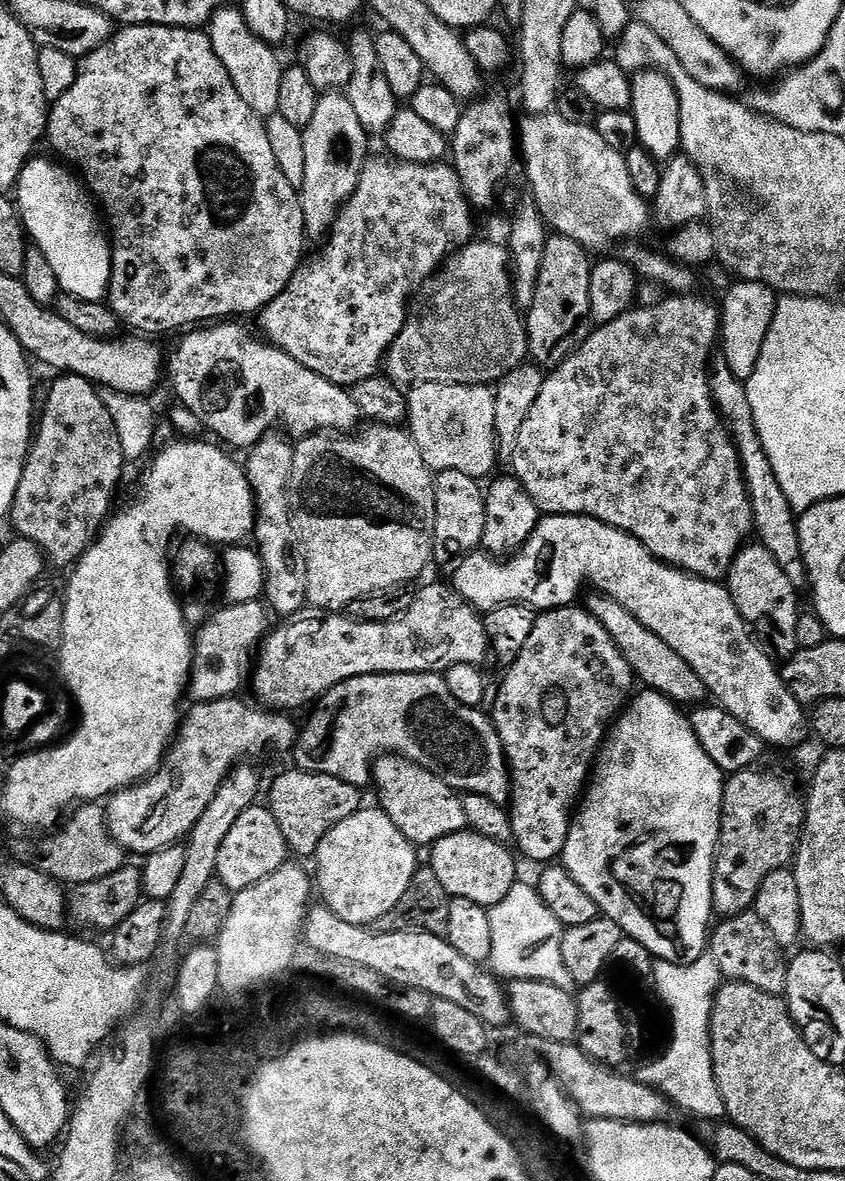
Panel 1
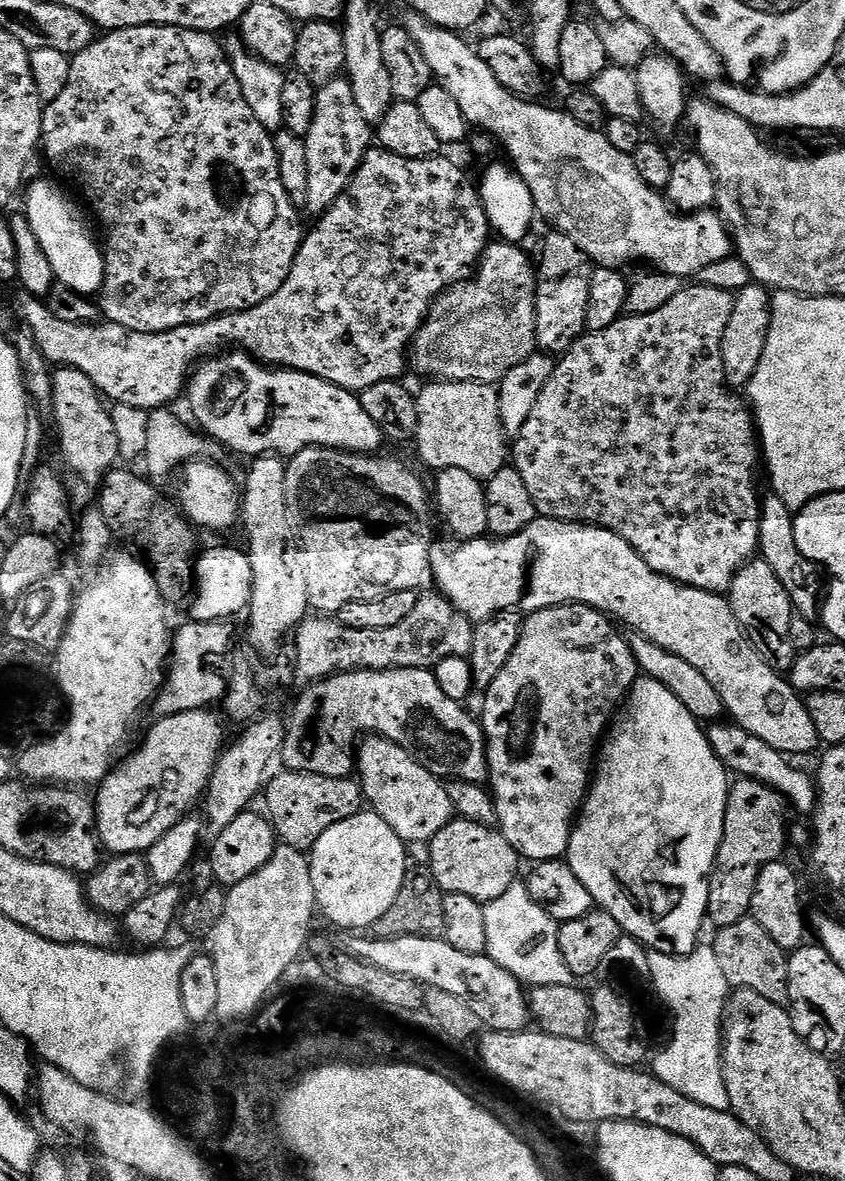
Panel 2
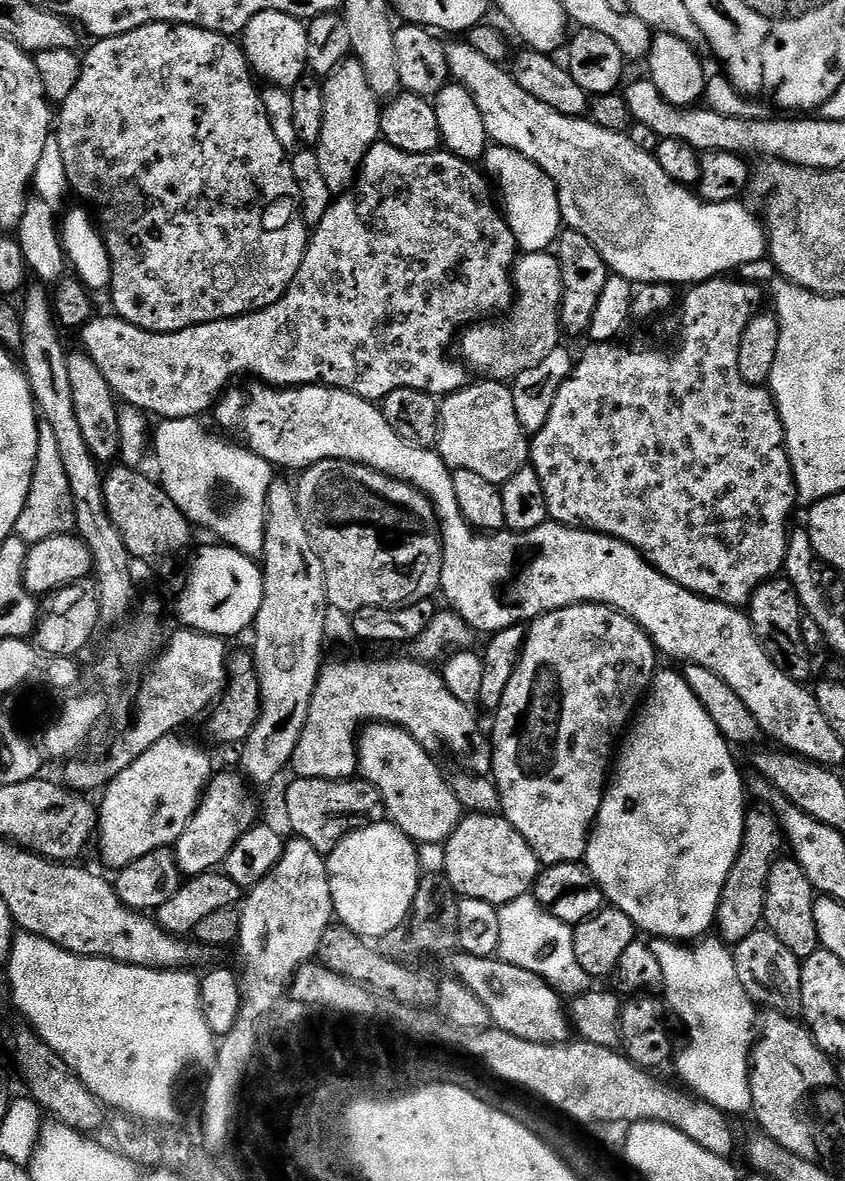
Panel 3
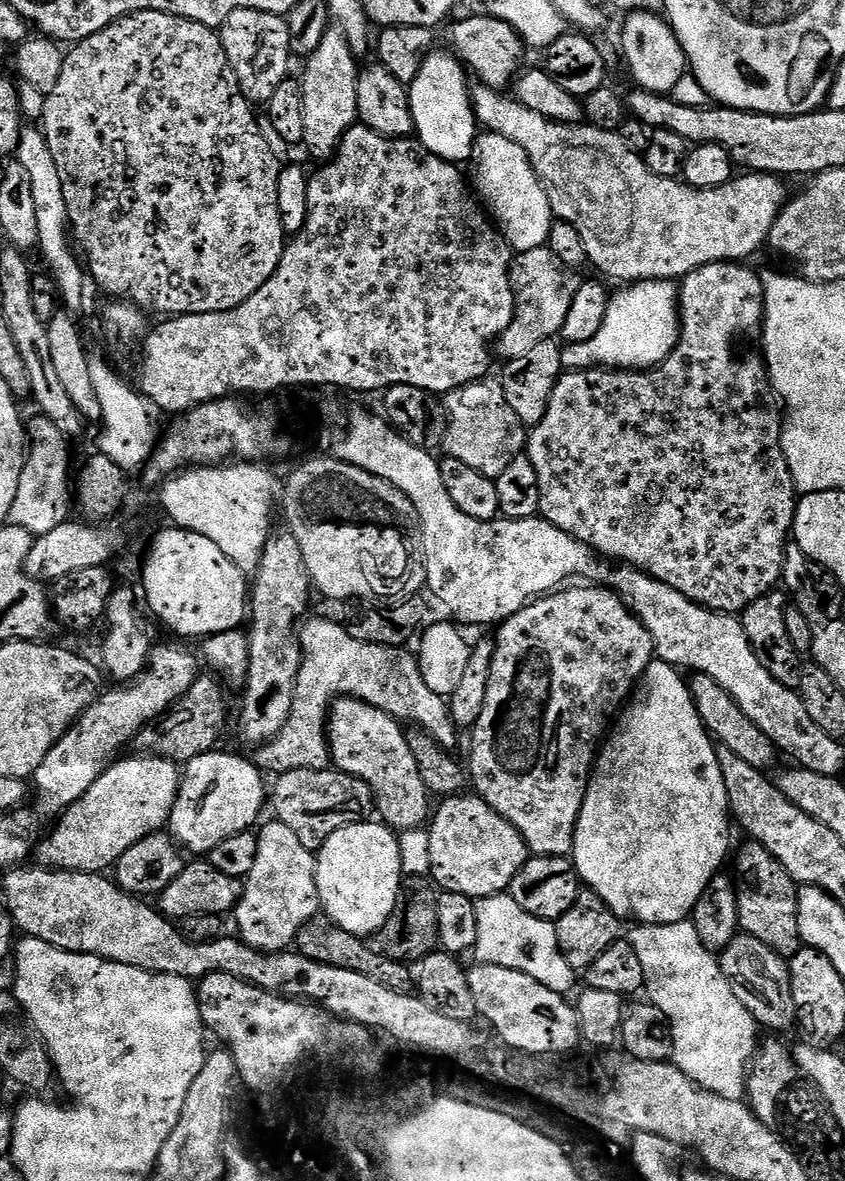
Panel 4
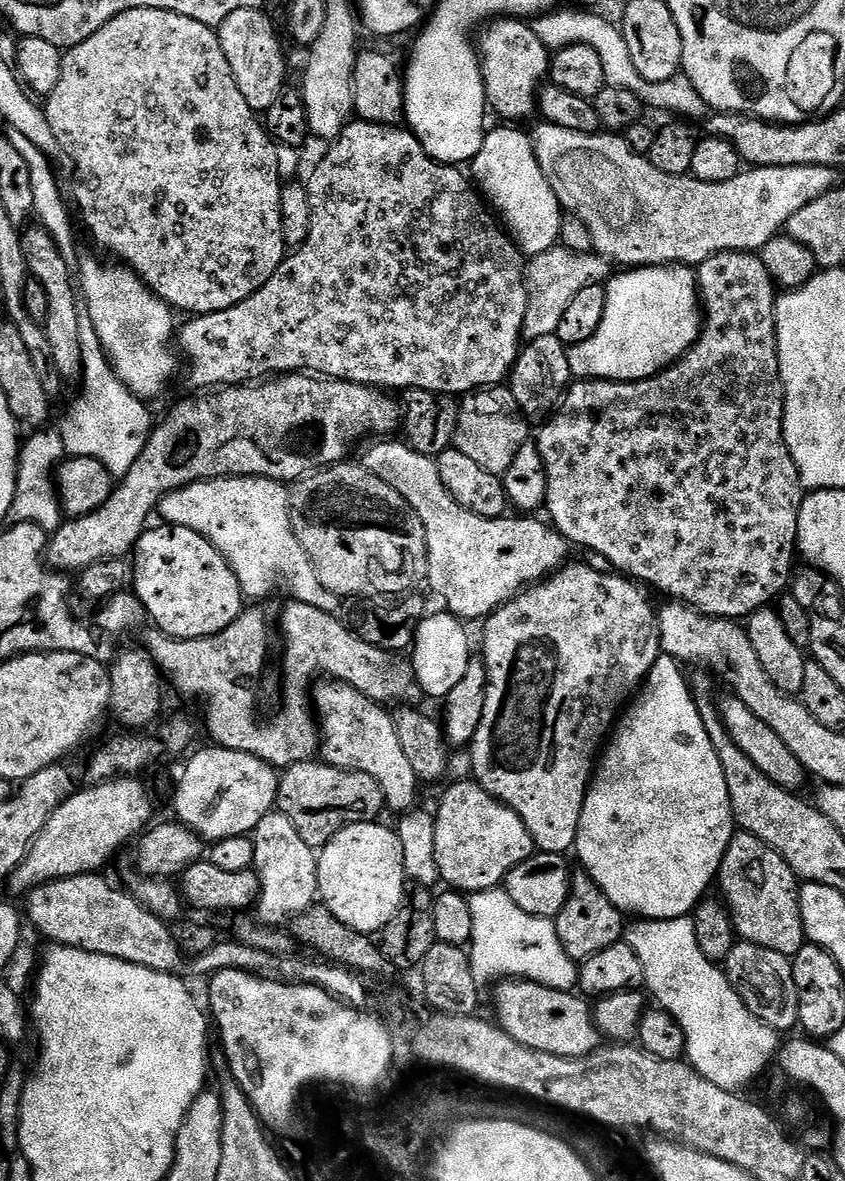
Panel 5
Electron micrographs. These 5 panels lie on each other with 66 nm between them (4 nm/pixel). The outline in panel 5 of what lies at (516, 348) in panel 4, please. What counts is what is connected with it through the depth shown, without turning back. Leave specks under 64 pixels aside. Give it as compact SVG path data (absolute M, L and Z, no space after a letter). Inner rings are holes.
M563 246L546 250L531 257L524 269L526 288L526 318L524 319L525 341L556 335L559 322L569 309L571 302L587 287L603 285L609 279L609 261L603 256L587 252L573 252Z

